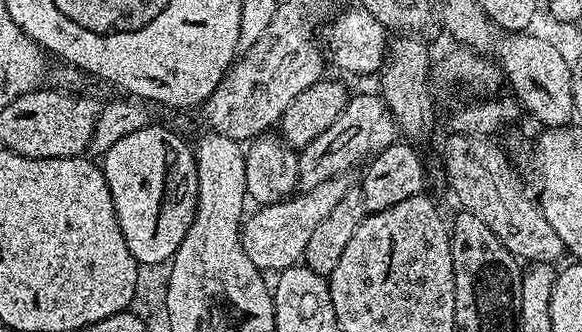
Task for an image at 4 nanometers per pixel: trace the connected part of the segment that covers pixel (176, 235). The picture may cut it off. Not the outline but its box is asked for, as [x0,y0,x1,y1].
[100,125,198,265]

